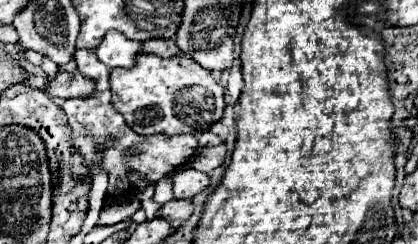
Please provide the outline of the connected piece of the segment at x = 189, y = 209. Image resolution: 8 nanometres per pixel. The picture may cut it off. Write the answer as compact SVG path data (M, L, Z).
M172 199L172 201L164 203L162 209L158 211L158 215L160 215L162 219L166 219L166 221L176 221L176 223L190 219L192 213L194 213L194 205L192 205L192 201L188 201L188 199L184 199L184 201Z

